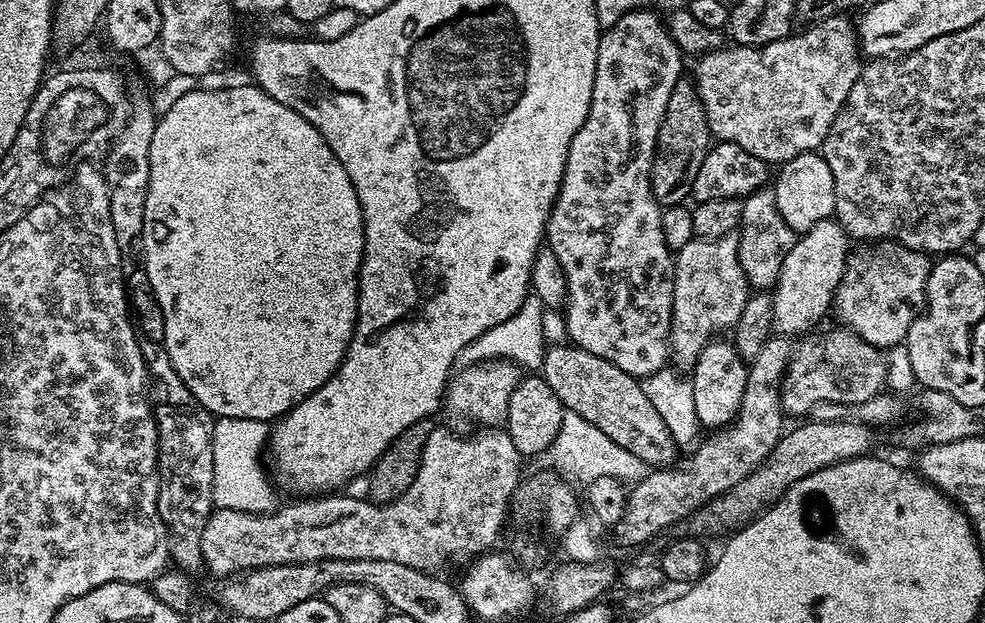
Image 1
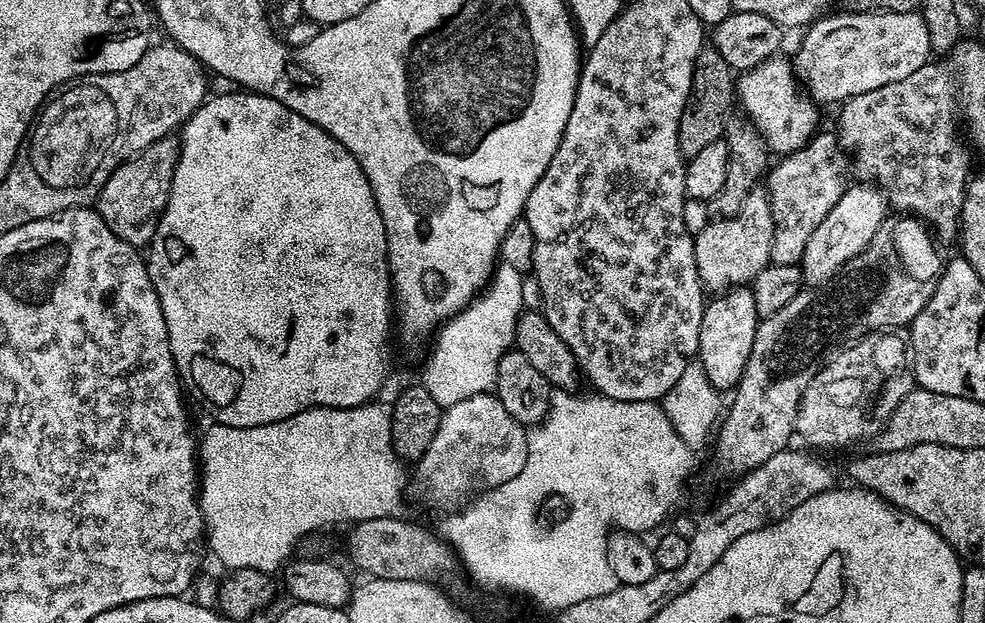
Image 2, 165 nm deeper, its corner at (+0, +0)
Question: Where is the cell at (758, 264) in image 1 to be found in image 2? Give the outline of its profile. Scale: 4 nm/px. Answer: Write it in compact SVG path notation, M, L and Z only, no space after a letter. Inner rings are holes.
M805 154L795 157L796 164L804 176L796 173L796 168L791 164L791 159L780 158L771 165L766 176L768 201L772 207L774 220L774 234L770 246L770 261L774 264L800 264L804 259L806 242L810 242L810 234L822 226L822 218L834 210L834 202L842 198L846 187L844 176L840 168L828 156L820 156L816 164Z

